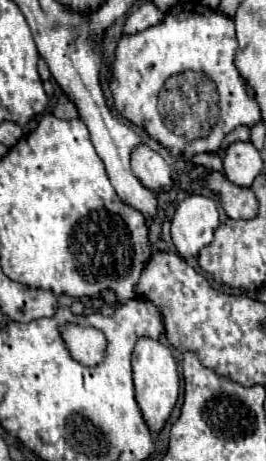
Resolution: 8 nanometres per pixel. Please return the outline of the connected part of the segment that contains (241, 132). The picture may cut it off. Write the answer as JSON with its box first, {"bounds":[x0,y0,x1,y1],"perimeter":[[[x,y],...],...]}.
{"bounds":[221,126,250,151],"perimeter":[[[241,126],[229,133],[223,140],[221,150],[224,151],[231,143],[235,141],[249,141],[250,127]]]}

